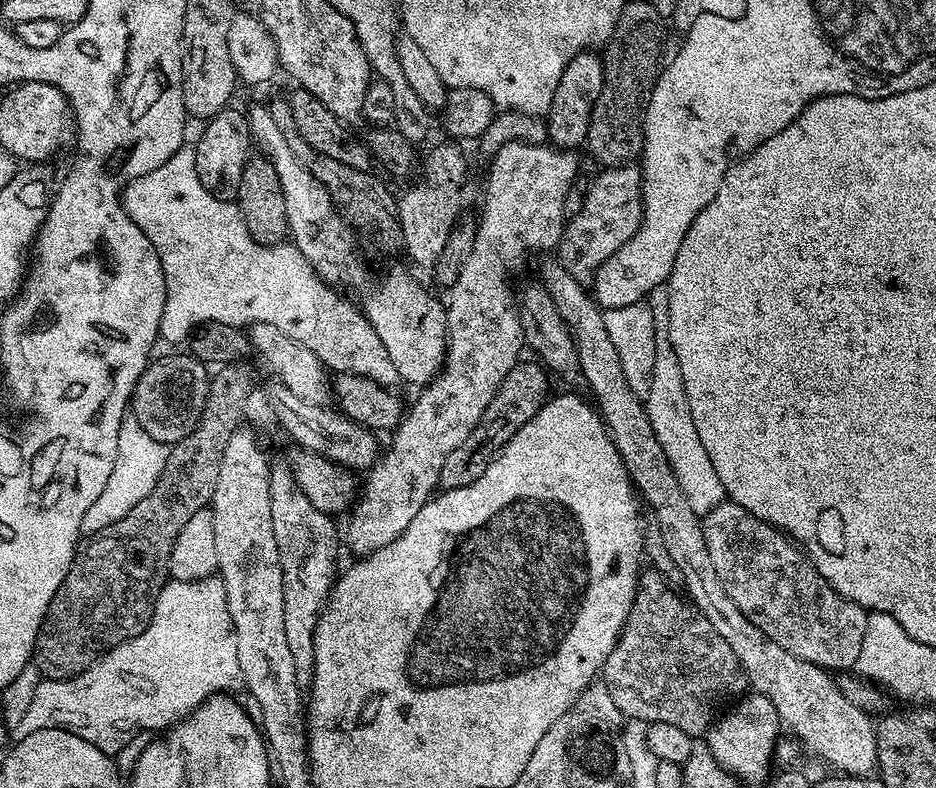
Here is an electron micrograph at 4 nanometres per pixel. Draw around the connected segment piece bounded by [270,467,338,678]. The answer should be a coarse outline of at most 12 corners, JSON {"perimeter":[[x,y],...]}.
{"perimeter":[[271,469],[286,643],[312,675],[336,568],[336,524]]}

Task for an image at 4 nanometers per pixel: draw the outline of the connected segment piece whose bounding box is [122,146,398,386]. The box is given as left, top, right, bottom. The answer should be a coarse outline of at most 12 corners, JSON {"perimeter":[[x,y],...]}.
{"perimeter":[[195,147],[126,185],[166,278],[161,341],[278,326],[392,386],[382,338],[291,242],[259,244]]}

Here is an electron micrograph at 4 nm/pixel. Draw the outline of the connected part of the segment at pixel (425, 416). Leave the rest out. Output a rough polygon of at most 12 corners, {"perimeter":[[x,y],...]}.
{"perimeter":[[575,151],[491,157],[442,367],[367,469],[357,557],[432,499],[525,351],[508,272],[564,234]]}

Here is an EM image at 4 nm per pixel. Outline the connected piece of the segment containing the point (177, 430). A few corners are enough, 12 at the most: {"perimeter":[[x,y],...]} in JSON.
{"perimeter":[[157,355],[138,378],[131,419],[169,446],[198,426],[209,369]]}

